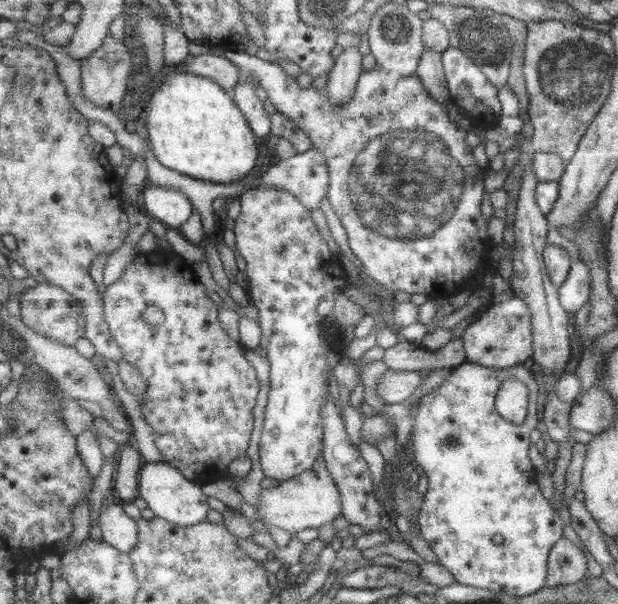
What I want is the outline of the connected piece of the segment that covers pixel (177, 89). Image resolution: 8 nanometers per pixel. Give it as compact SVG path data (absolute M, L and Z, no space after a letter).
M183 68L174 69L171 74L163 77L158 91L153 92L146 114L149 145L157 158L174 171L196 179L229 184L246 179L246 175L256 167L256 159L260 155L257 136L232 93L215 79L186 72Z

